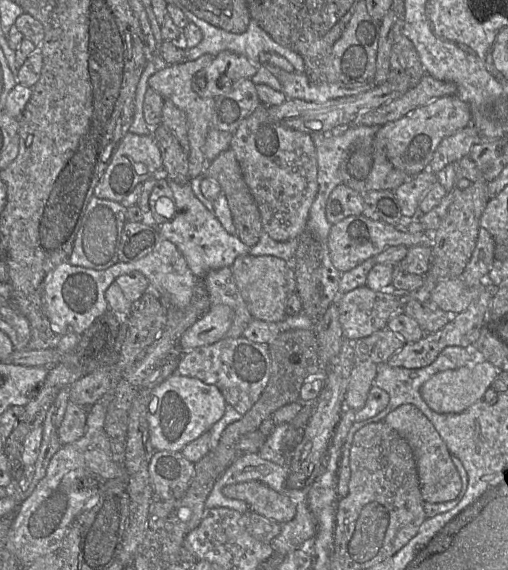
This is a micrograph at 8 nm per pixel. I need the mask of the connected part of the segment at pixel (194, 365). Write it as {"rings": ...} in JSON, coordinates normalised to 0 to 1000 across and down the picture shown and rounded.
{"rings":[[[443,591],[425,602],[358,618],[348,654],[380,661],[425,677],[447,709],[472,726],[484,726],[520,686],[533,656],[528,607],[496,600],[482,591]]]}

